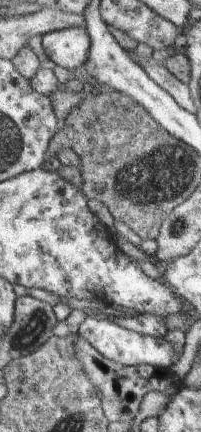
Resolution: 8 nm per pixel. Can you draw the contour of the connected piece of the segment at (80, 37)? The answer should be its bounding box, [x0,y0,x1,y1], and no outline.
[42,27,91,71]

